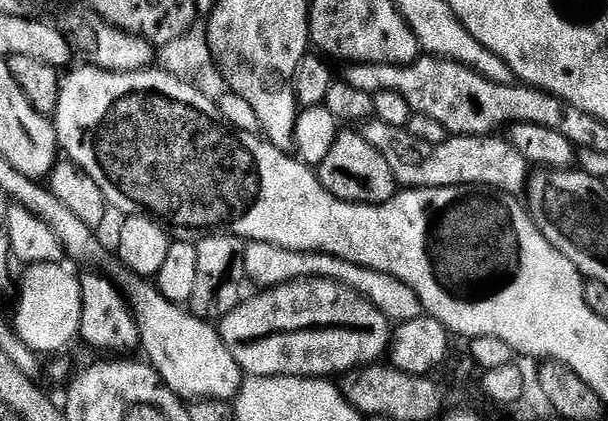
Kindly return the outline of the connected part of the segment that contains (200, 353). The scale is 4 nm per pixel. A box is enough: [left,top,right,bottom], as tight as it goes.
[107,261,243,401]

